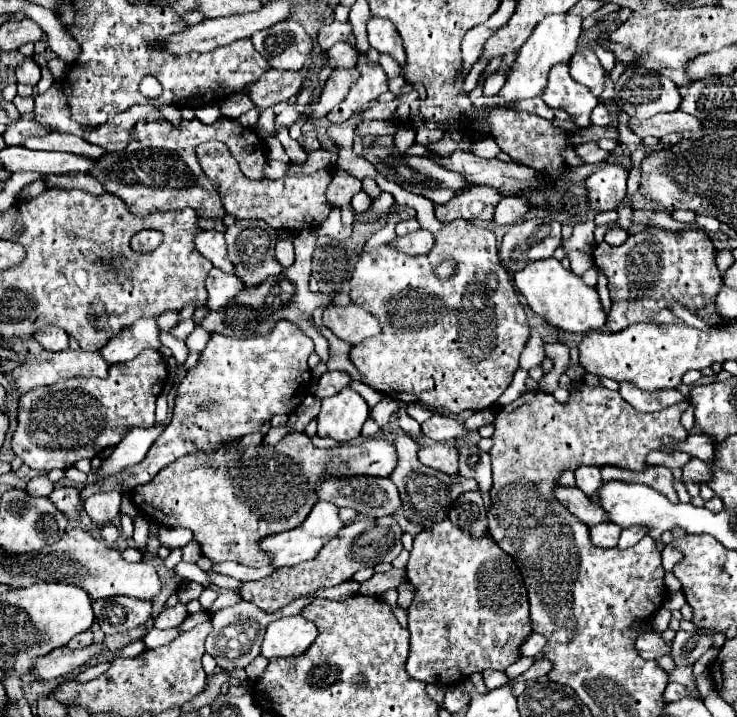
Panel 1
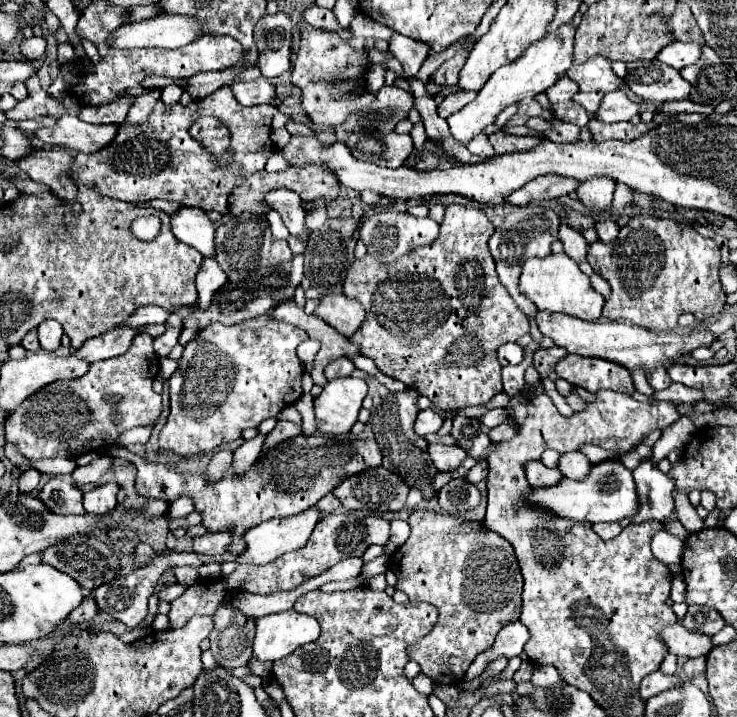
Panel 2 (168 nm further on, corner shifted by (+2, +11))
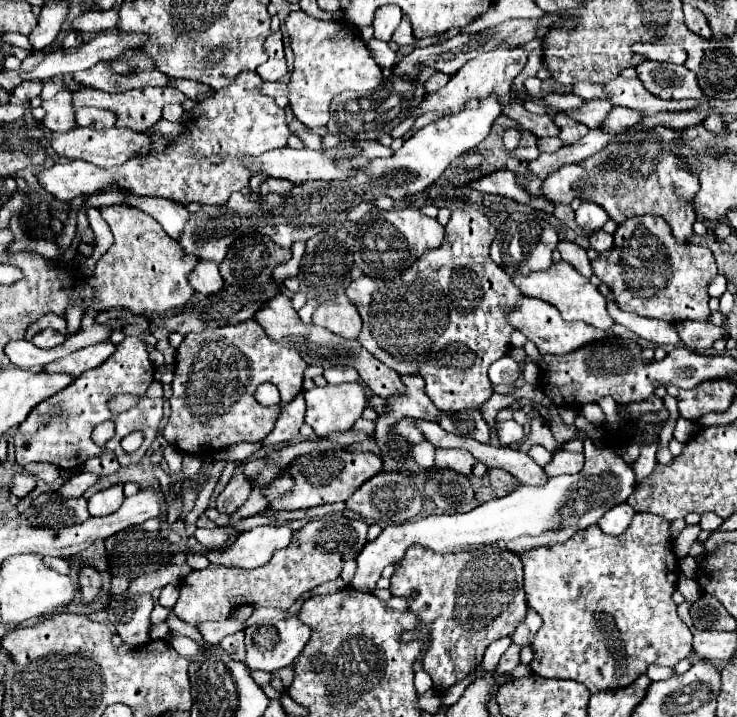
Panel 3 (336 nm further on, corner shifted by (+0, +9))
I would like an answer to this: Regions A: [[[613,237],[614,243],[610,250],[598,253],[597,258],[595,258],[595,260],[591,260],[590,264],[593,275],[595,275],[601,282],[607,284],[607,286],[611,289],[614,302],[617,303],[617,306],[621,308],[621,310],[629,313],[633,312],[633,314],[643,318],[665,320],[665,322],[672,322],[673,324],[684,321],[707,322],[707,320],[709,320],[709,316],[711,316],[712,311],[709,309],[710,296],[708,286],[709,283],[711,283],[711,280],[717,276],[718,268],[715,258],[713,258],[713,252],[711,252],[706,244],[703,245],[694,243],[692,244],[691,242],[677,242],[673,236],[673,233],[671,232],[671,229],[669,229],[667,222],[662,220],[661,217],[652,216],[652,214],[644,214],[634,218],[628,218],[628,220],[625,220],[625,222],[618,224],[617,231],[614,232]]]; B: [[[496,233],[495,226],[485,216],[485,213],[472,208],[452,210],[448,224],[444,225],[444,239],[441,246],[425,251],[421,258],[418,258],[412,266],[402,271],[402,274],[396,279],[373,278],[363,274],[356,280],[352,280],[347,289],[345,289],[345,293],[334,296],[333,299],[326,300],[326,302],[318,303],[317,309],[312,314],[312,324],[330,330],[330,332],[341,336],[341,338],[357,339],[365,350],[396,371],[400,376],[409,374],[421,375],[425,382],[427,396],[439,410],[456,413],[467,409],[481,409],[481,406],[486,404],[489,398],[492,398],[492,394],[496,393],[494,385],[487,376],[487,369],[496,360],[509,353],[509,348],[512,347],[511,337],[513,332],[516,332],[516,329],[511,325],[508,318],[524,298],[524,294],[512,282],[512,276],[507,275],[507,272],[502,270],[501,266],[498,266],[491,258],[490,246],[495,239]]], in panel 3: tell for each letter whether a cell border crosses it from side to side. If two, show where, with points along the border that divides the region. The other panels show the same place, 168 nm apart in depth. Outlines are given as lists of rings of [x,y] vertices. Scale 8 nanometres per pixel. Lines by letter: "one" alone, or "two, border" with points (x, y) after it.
A: one
B: two, border (345, 292), (346, 297), (354, 305), (361, 318), (361, 329), (357, 338)

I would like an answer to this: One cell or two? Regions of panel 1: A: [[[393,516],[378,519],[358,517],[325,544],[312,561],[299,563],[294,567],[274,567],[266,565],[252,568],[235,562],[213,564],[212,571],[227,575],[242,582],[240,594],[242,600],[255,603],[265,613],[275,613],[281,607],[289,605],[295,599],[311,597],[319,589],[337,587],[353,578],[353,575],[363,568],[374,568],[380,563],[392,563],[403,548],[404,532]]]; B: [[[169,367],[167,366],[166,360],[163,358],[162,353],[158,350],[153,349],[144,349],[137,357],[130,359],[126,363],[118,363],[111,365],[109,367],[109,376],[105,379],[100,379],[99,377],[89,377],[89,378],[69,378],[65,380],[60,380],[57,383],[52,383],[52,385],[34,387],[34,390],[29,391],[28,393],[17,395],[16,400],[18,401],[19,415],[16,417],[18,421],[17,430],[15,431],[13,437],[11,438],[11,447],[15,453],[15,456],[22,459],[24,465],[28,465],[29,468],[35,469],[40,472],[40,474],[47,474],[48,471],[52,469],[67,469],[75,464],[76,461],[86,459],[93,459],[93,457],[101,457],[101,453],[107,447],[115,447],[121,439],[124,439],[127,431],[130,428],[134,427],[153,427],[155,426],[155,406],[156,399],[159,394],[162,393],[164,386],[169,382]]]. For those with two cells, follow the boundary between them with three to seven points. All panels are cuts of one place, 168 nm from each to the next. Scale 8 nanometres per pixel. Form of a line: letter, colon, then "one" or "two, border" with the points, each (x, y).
A: two, border (277, 569), (267, 576), (242, 583)
B: one

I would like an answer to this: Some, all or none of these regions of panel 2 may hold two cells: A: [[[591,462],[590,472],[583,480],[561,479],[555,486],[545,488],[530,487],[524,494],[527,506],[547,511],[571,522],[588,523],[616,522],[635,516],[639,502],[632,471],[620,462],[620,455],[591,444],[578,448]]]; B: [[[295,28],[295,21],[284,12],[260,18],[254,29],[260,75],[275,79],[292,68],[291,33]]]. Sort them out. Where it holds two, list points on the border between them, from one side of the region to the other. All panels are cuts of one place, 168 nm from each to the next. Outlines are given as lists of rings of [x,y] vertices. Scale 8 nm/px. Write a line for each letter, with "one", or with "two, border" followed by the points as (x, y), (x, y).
A: two, border (619, 459), (604, 459), (591, 465)
B: one

